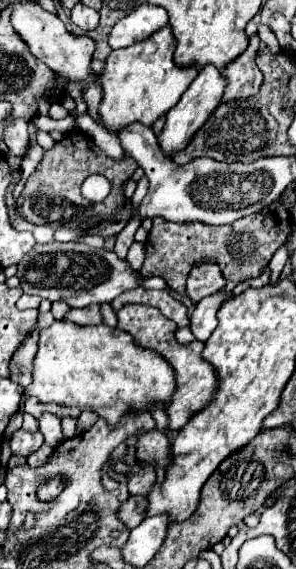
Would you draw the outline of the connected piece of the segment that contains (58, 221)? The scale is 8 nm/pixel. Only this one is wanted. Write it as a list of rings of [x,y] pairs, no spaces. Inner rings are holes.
[[[70,131],[70,133],[64,133],[62,139],[50,151],[44,151],[44,157],[38,163],[36,171],[24,183],[24,189],[18,197],[18,211],[26,221],[34,225],[48,225],[54,231],[60,227],[76,227],[86,231],[88,227],[98,225],[100,221],[110,217],[112,211],[124,205],[120,187],[124,185],[126,179],[130,179],[132,173],[134,173],[134,161],[128,153],[124,153],[124,157],[116,161],[108,157],[100,147],[96,147],[90,135],[82,131]],[[94,173],[104,175],[112,183],[110,195],[100,203],[88,201],[80,193],[84,179]]]

